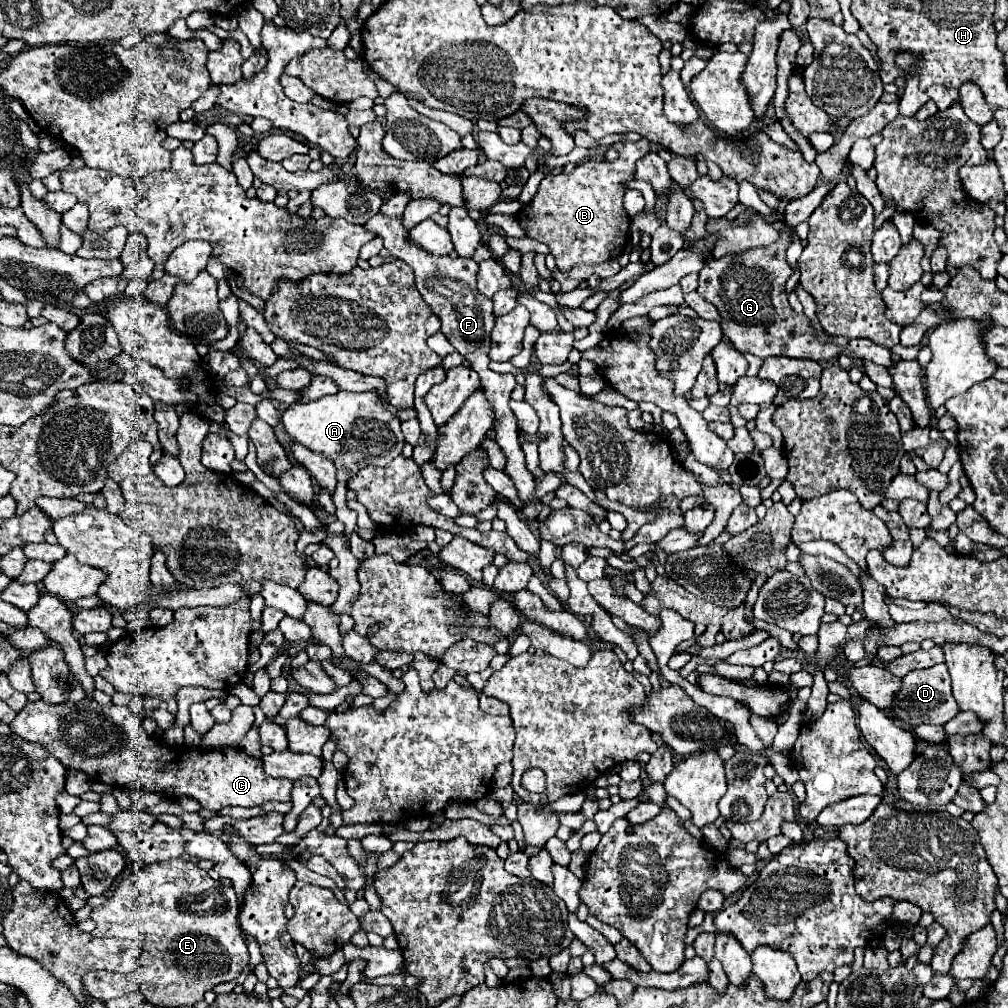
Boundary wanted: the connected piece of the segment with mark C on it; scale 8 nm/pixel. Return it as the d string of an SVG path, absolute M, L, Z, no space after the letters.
M83 698L79 704L65 702L65 704L47 704L43 700L27 702L27 706L15 716L15 720L9 724L11 730L29 740L43 744L45 750L49 750L67 770L77 770L89 776L91 780L111 784L111 786L127 786L137 784L145 792L155 792L165 798L179 798L189 796L195 798L203 808L207 810L221 810L225 806L263 806L269 800L277 802L289 802L291 800L291 788L293 782L285 778L273 778L267 776L261 768L261 760L247 756L241 748L219 748L219 750L205 750L205 748L187 748L187 746L167 746L149 736L143 730L141 718L133 714L127 706L101 706L93 698Z

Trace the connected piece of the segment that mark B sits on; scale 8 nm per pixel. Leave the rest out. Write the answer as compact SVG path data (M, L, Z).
M649 140L617 142L613 148L619 152L615 162L581 162L569 174L545 176L535 198L519 212L519 224L525 234L549 246L561 272L581 262L601 264L603 260L611 260L629 242L629 216L623 210L625 184L635 178L635 162L649 152Z

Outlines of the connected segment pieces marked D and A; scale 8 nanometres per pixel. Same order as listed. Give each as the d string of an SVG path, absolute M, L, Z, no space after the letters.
M945 664L909 672L903 678L903 686L901 686L901 692L897 694L891 714L893 714L895 722L903 728L913 728L919 724L947 724L951 718L955 718L959 714L959 708L951 694L949 672L947 672Z
M339 392L309 404L293 404L283 412L281 422L285 432L295 442L307 446L313 452L321 452L335 462L337 478L341 484L345 484L365 466L387 466L395 456L401 454L405 442L399 418L383 406L377 394L371 392Z

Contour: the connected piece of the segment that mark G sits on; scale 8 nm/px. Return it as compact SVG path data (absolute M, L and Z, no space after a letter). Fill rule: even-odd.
M785 224L777 242L765 248L751 248L749 252L729 254L723 258L709 258L709 264L699 272L697 292L721 312L721 330L741 354L749 352L759 358L789 356L809 358L815 362L837 358L843 348L831 342L821 342L807 316L799 316L787 302L785 282L793 268L785 260L791 244L793 226Z

